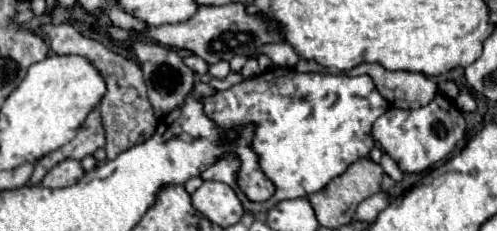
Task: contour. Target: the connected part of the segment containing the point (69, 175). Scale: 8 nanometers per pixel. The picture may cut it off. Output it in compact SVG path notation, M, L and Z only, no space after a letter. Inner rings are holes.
M66 159L66 161L58 163L56 167L52 167L52 169L46 173L42 185L44 185L44 187L70 187L70 185L74 185L78 179L82 179L82 175L84 175L84 169L82 169L80 161L76 161L76 159Z

